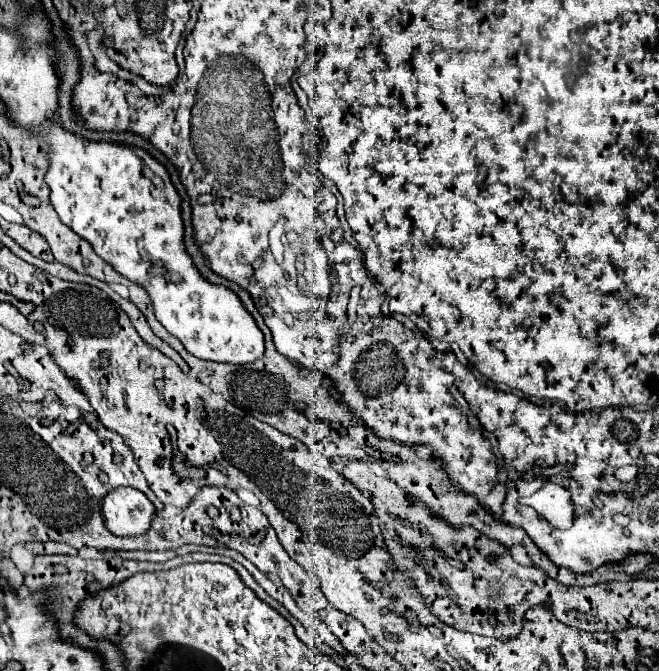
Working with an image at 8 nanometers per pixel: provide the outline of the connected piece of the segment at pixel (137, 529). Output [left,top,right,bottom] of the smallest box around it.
[103,488,153,536]

